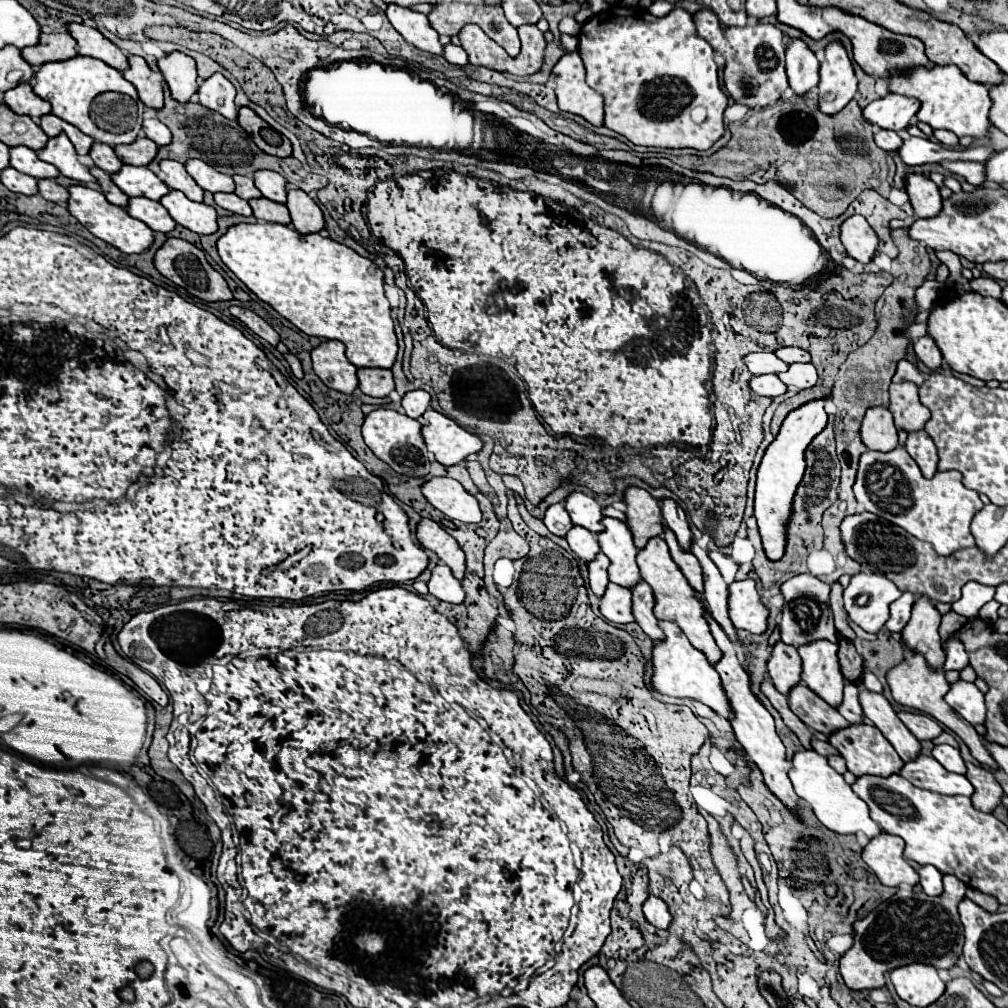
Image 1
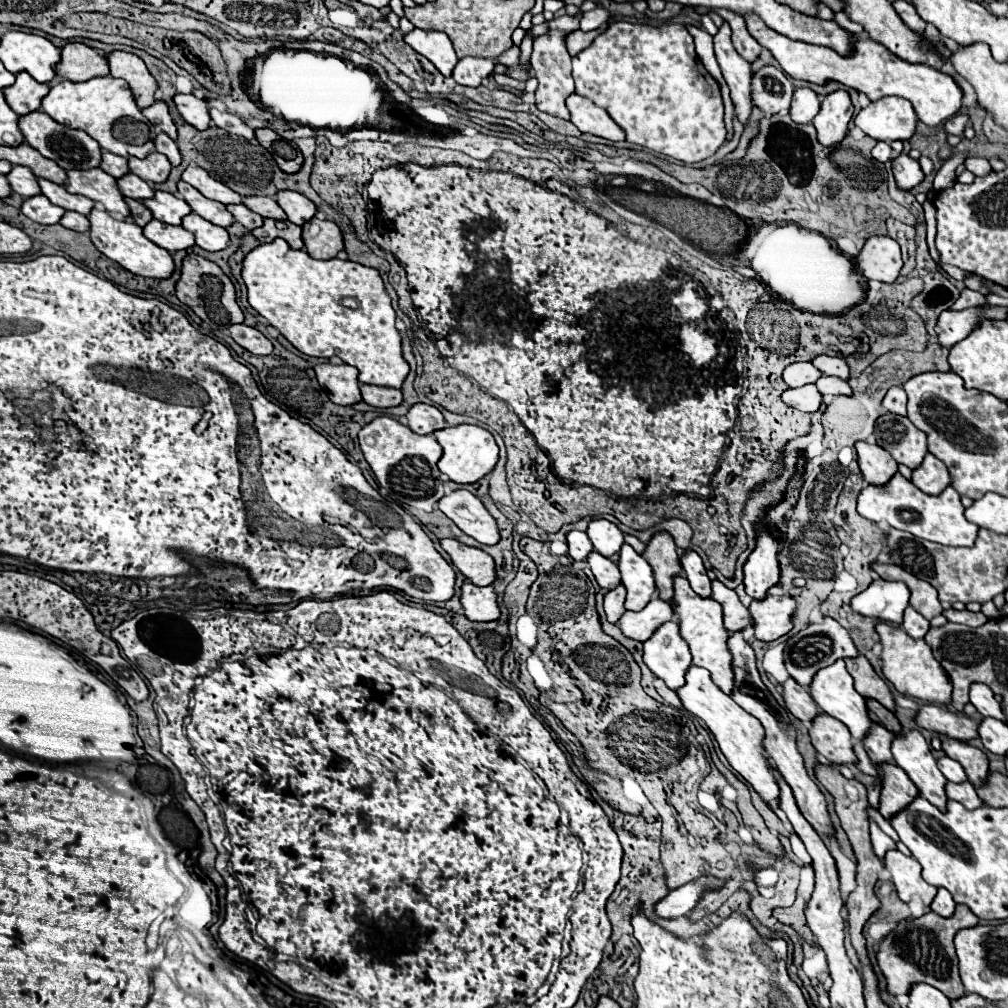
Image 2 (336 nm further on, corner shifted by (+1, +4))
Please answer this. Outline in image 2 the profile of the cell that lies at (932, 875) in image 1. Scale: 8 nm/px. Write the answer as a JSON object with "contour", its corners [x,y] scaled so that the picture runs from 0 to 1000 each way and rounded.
{"contour":[[[931,881],[931,887],[927,891],[927,895],[923,897],[925,905],[933,907],[935,911],[942,911],[946,907],[946,901],[948,901],[948,895],[942,891],[942,885],[937,883],[937,881]]]}

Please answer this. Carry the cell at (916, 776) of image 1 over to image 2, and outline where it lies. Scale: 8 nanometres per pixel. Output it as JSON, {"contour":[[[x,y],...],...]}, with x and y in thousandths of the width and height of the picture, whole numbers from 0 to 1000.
{"contour":[[[940,776],[938,778],[938,788],[940,788],[942,794],[952,796],[960,804],[968,804],[970,800],[976,800],[976,796],[970,792],[970,788],[968,788],[968,784],[966,784],[966,780],[962,776],[954,776],[954,778]]]}

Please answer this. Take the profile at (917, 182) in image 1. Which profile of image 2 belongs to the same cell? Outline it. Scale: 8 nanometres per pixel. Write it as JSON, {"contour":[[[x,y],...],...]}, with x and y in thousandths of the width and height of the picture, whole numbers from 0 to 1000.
{"contour":[[[893,153],[885,159],[885,171],[887,171],[889,183],[895,188],[905,188],[907,185],[911,185],[917,179],[917,171],[915,171],[911,159],[903,157],[901,153]]]}

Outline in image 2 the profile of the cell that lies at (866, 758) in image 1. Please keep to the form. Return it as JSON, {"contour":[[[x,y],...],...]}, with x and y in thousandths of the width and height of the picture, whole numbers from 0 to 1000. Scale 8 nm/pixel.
{"contour":[[[887,758],[871,760],[875,770],[875,788],[873,788],[873,802],[871,806],[883,813],[891,804],[897,804],[913,786],[907,776],[899,770],[899,766]]]}

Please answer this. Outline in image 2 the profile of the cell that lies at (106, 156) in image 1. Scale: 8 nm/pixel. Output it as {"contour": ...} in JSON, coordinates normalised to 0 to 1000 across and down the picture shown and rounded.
{"contour":[[[125,173],[125,177],[119,177],[117,187],[125,196],[133,196],[133,198],[145,198],[153,194],[153,187],[133,173]]]}

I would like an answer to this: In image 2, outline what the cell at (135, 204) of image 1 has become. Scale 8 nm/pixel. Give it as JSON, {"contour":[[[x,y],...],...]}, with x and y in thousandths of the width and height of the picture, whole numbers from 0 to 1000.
{"contour":[[[149,218],[143,224],[143,234],[167,250],[187,248],[194,242],[192,234],[187,228],[183,228],[181,224],[169,224],[169,222],[161,222],[157,218]]]}

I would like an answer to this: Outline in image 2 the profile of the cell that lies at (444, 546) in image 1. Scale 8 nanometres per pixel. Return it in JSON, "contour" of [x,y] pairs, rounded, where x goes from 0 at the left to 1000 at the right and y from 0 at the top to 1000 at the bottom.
{"contour":[[[437,536],[437,542],[446,550],[448,560],[474,581],[486,581],[492,575],[492,560],[486,550],[466,544],[454,536]]]}

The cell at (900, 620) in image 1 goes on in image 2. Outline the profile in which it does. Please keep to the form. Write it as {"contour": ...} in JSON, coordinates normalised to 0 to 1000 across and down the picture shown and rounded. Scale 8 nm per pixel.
{"contour":[[[901,601],[899,607],[897,607],[895,623],[897,623],[903,631],[907,631],[907,633],[917,633],[917,629],[919,629],[921,623],[923,623],[923,617],[921,617],[915,609],[911,609],[905,601]]]}

